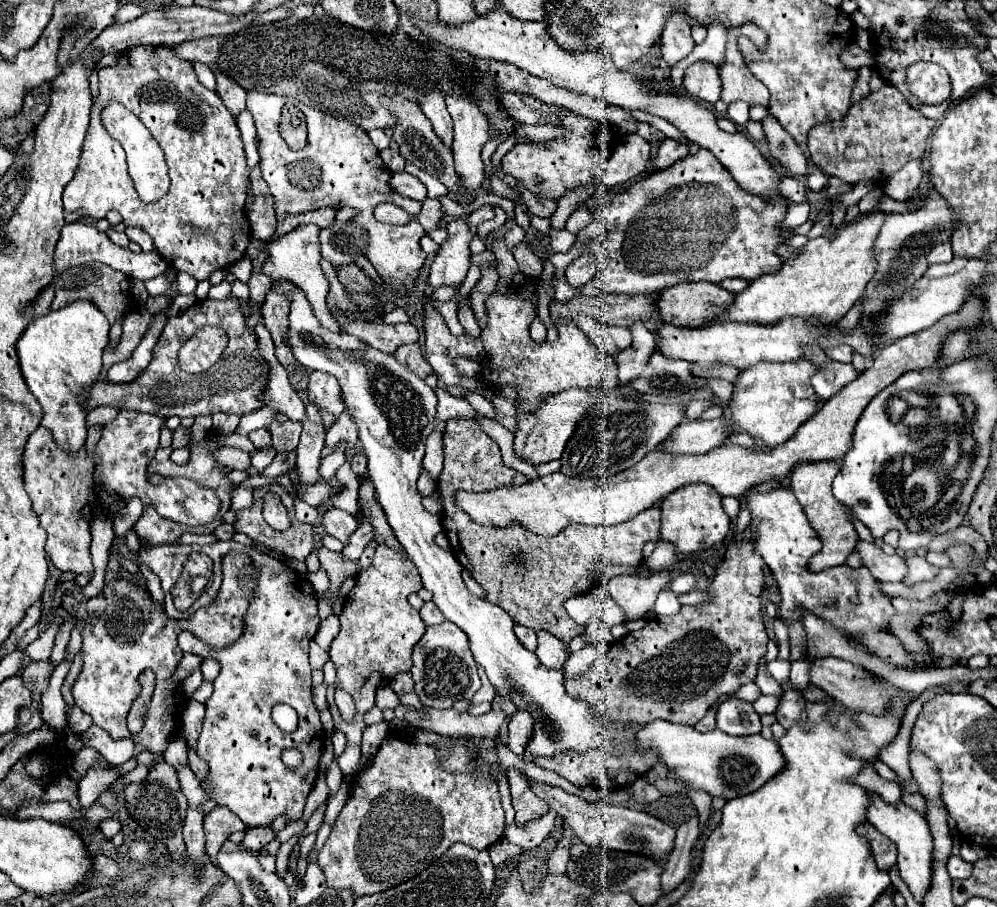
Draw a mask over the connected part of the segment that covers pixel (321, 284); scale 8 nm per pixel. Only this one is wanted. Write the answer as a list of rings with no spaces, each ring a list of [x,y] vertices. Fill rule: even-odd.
[[[303,224],[295,230],[291,230],[289,234],[277,238],[277,240],[271,240],[267,244],[267,250],[269,250],[269,260],[265,262],[263,266],[263,272],[271,278],[285,278],[285,280],[291,280],[295,284],[299,284],[299,288],[307,294],[307,300],[311,302],[313,306],[313,312],[315,316],[319,316],[321,324],[325,328],[329,328],[331,332],[339,332],[337,324],[331,320],[329,316],[329,310],[325,308],[325,296],[329,292],[329,282],[327,282],[327,276],[321,268],[321,252],[319,252],[319,226],[315,224]]]

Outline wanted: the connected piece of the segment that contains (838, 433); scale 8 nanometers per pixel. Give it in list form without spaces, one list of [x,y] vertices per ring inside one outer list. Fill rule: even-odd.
[[[971,298],[963,304],[963,308],[955,314],[943,316],[931,328],[915,332],[911,336],[903,336],[883,346],[875,356],[873,364],[859,374],[851,384],[843,386],[839,394],[829,398],[823,408],[813,414],[807,422],[803,422],[789,440],[775,446],[773,450],[751,452],[747,448],[735,444],[721,444],[719,448],[709,450],[701,456],[671,456],[663,452],[649,452],[635,468],[627,472],[619,472],[619,476],[611,478],[595,478],[595,480],[573,480],[571,476],[563,476],[561,472],[549,474],[537,480],[531,480],[523,486],[505,486],[491,492],[457,492],[457,504],[477,522],[487,526],[509,526],[513,520],[519,520],[531,532],[543,536],[555,536],[569,524],[589,524],[589,526],[613,526],[625,522],[637,512],[653,506],[659,498],[665,498],[673,490],[703,482],[713,486],[721,496],[741,498],[751,486],[761,484],[765,480],[783,480],[797,464],[801,462],[817,462],[817,460],[841,460],[845,452],[851,448],[851,434],[859,414],[865,410],[869,400],[879,394],[885,386],[893,384],[901,374],[911,370],[933,368],[939,356],[939,346],[943,338],[953,330],[969,330],[979,326],[981,322],[981,300]]]

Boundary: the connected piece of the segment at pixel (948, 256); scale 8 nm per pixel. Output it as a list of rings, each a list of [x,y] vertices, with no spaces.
[[[947,240],[947,244],[935,244],[935,248],[931,248],[931,252],[929,252],[927,260],[929,260],[929,264],[937,264],[937,262],[951,262],[951,260],[953,260],[951,240]]]

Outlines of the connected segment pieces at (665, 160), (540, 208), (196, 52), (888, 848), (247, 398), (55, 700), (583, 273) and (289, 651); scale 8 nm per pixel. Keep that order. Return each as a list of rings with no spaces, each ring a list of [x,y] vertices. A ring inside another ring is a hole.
[[[665,138],[655,154],[655,158],[651,158],[651,166],[653,170],[663,170],[663,168],[669,168],[671,164],[675,164],[677,160],[685,158],[689,154],[687,146],[685,144],[679,144],[671,138]]]
[[[517,182],[517,186],[519,186],[519,190],[523,194],[523,202],[527,204],[527,208],[529,208],[531,214],[541,216],[541,218],[549,218],[555,212],[555,208],[557,208],[555,200],[545,200],[545,198],[535,196],[533,192],[529,192],[529,188],[525,188],[523,182]]]
[[[199,38],[199,40],[191,40],[191,42],[183,42],[177,46],[171,46],[175,56],[181,56],[183,60],[199,60],[205,64],[213,64],[219,56],[221,44],[225,42],[225,38]]]
[[[867,826],[863,830],[869,840],[871,840],[871,852],[877,860],[877,866],[881,870],[889,870],[895,862],[897,862],[897,848],[895,848],[895,842],[889,840],[887,836],[883,836],[881,832],[877,832],[873,826]]]
[[[229,294],[225,300],[199,300],[189,306],[183,314],[171,318],[165,324],[155,348],[151,364],[141,372],[141,376],[129,384],[109,384],[97,380],[87,392],[87,412],[99,406],[111,406],[117,410],[135,410],[147,412],[161,418],[187,418],[187,416],[213,416],[215,412],[229,414],[247,414],[261,408],[259,396],[267,384],[267,364],[257,354],[255,334],[247,330],[239,298]],[[217,326],[227,332],[229,346],[223,350],[223,356],[217,364],[213,364],[203,374],[183,372],[177,364],[177,352],[199,328]],[[143,380],[159,380],[159,382],[143,382]]]
[[[63,660],[55,668],[49,688],[45,690],[45,694],[41,698],[41,716],[43,716],[45,724],[49,724],[55,730],[63,730],[67,726],[67,706],[61,696],[61,686],[63,686],[63,680],[65,680],[69,668],[71,668],[71,660]]]
[[[581,254],[569,264],[569,268],[565,270],[565,276],[571,286],[583,286],[595,276],[595,272],[597,272],[595,258],[591,254]]]
[[[117,536],[115,538],[115,548],[121,556],[129,558],[135,564],[147,564],[159,578],[161,578],[161,586],[165,592],[165,614],[169,618],[191,618],[193,612],[201,606],[207,606],[215,600],[219,586],[221,586],[221,560],[227,552],[245,552],[247,556],[253,558],[253,562],[259,568],[259,582],[255,586],[255,598],[249,604],[249,610],[245,614],[245,632],[243,636],[229,648],[223,650],[211,650],[207,644],[203,644],[197,636],[193,636],[191,632],[181,632],[179,634],[179,648],[183,652],[189,654],[197,654],[201,658],[215,658],[221,666],[219,676],[215,678],[213,686],[213,694],[211,698],[205,702],[205,718],[203,718],[203,730],[199,734],[197,740],[197,756],[203,758],[209,766],[209,774],[205,776],[205,790],[209,792],[209,798],[217,802],[217,806],[225,806],[229,808],[235,816],[239,816],[243,820],[245,826],[267,826],[271,824],[279,814],[285,814],[289,820],[299,820],[307,794],[311,792],[315,778],[317,778],[317,764],[319,764],[319,756],[321,756],[321,748],[325,742],[325,732],[319,720],[319,712],[315,710],[313,702],[311,702],[311,666],[309,666],[309,642],[315,638],[315,632],[319,628],[319,614],[317,614],[317,596],[313,586],[307,582],[307,578],[303,574],[295,574],[293,568],[289,568],[285,562],[275,560],[267,554],[257,552],[255,548],[247,546],[247,544],[239,544],[235,540],[229,542],[213,542],[207,546],[179,546],[179,544],[165,544],[165,546],[149,546],[149,548],[139,548],[137,552],[129,550],[127,546],[127,538],[125,536]],[[191,550],[199,550],[203,554],[207,554],[213,560],[213,582],[209,588],[205,588],[201,592],[201,596],[197,598],[197,602],[187,610],[187,612],[177,612],[177,608],[173,606],[173,598],[171,598],[171,588],[177,584],[179,576],[181,576],[181,564],[187,558],[187,554]],[[275,704],[289,704],[291,708],[297,710],[299,714],[299,726],[293,734],[287,734],[283,730],[277,728],[277,724],[271,718],[271,710]],[[285,748],[297,748],[303,752],[303,766],[301,768],[287,768],[281,762],[281,752]]]

